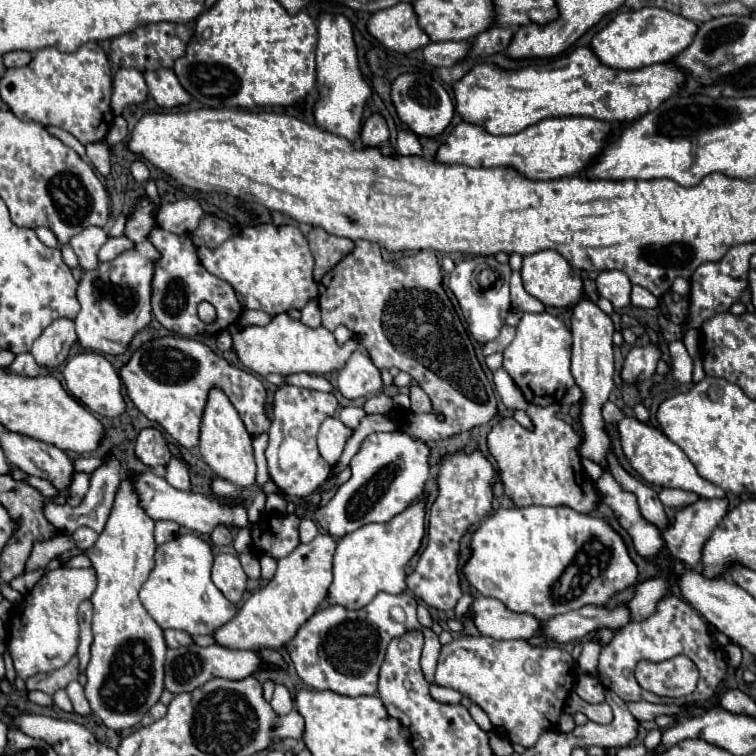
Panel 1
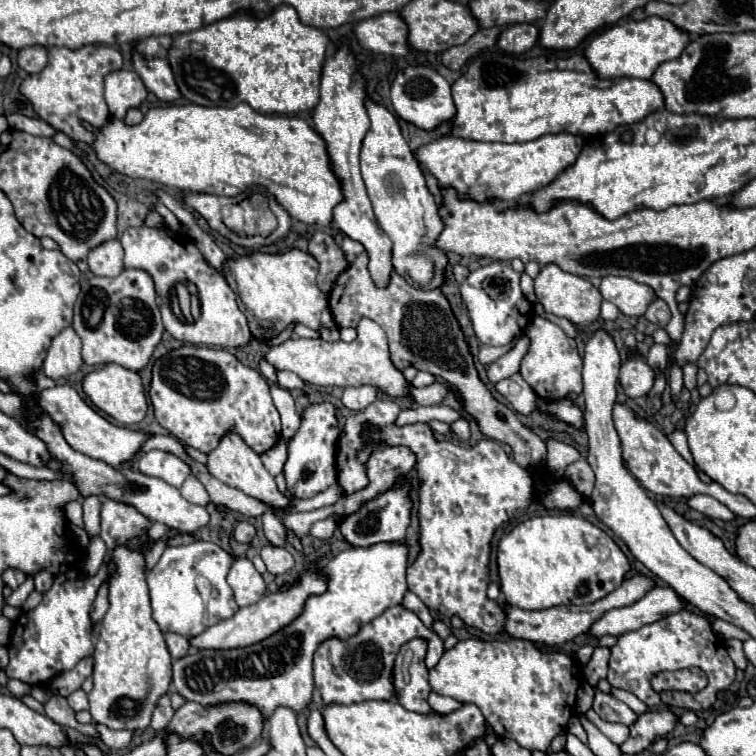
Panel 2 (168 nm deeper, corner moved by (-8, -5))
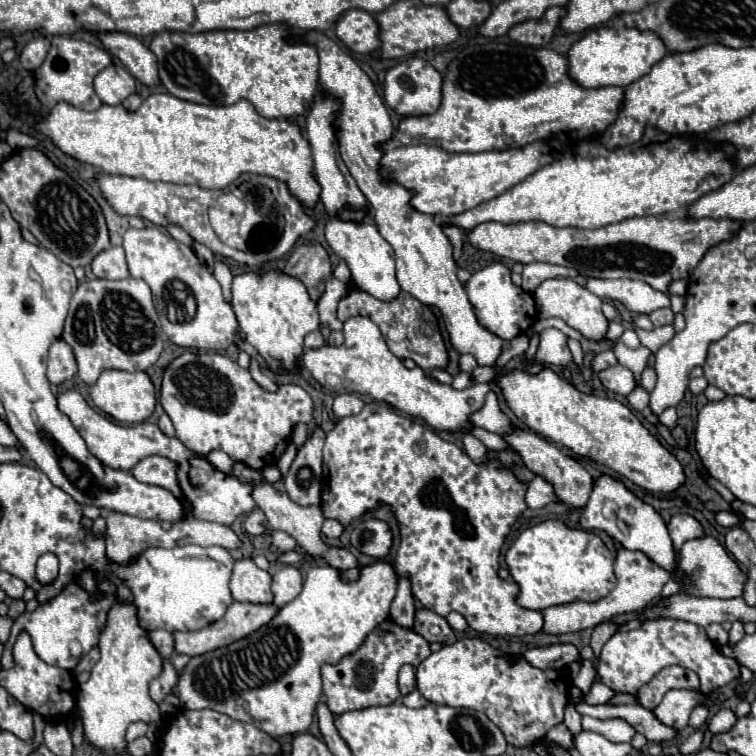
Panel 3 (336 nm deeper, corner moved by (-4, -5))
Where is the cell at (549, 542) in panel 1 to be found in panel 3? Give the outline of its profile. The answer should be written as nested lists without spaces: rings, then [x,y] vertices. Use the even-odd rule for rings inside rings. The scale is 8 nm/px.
[[[545,520],[523,530],[505,554],[505,564],[519,586],[517,604],[529,610],[569,604],[575,600],[597,602],[615,588],[613,554],[603,540],[587,530],[569,528],[561,520]]]

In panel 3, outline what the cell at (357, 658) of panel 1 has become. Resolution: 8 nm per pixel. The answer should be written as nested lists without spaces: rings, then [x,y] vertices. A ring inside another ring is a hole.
[[[385,620],[375,630],[371,630],[365,642],[353,652],[343,656],[337,664],[325,664],[321,668],[323,694],[327,698],[329,710],[339,716],[347,710],[359,710],[367,706],[393,704],[399,700],[397,670],[403,664],[421,664],[431,654],[429,642],[411,628],[403,628],[393,620]]]

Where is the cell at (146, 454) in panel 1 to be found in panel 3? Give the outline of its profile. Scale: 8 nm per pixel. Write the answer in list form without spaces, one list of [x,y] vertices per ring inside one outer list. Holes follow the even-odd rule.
[[[147,456],[147,458],[143,458],[131,470],[131,474],[139,482],[167,488],[177,498],[183,496],[183,492],[179,488],[179,480],[177,480],[177,464],[173,460],[169,460],[169,458],[165,458],[165,456]]]

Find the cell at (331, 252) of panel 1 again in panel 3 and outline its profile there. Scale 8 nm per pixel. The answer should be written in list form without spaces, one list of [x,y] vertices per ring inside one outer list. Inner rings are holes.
[[[319,242],[297,246],[291,252],[283,270],[291,276],[297,276],[307,286],[313,300],[317,300],[323,294],[323,286],[333,274],[329,254]]]

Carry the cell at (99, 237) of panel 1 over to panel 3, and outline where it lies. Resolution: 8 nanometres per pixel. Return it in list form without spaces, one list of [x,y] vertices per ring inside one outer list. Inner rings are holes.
[[[111,246],[103,252],[99,252],[91,262],[91,270],[97,278],[109,278],[109,280],[127,278],[129,270],[127,270],[123,248],[121,246]]]

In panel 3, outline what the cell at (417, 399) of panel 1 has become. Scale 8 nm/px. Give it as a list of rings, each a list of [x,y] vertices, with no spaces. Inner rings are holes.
[[[465,434],[463,436],[463,446],[465,446],[465,452],[475,458],[475,462],[483,462],[483,458],[487,458],[487,448],[471,434]]]

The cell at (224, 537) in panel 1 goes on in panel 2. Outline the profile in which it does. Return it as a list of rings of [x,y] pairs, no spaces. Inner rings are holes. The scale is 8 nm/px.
[[[243,520],[243,522],[239,522],[239,524],[235,526],[235,540],[237,540],[237,542],[251,542],[251,540],[255,538],[255,534],[257,534],[255,526],[249,524],[247,520]]]

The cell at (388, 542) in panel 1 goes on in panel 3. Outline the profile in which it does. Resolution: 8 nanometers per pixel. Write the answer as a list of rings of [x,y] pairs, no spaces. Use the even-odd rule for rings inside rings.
[[[375,560],[373,564],[359,568],[357,580],[343,580],[341,570],[333,566],[313,566],[307,576],[301,594],[283,606],[279,614],[259,628],[257,632],[241,638],[229,646],[213,652],[193,656],[189,664],[179,672],[177,696],[185,710],[215,710],[229,718],[259,726],[263,732],[277,738],[279,734],[305,732],[313,722],[313,712],[321,696],[319,668],[329,662],[339,662],[345,654],[355,652],[365,636],[389,616],[389,606],[397,592],[397,574],[389,562]]]

